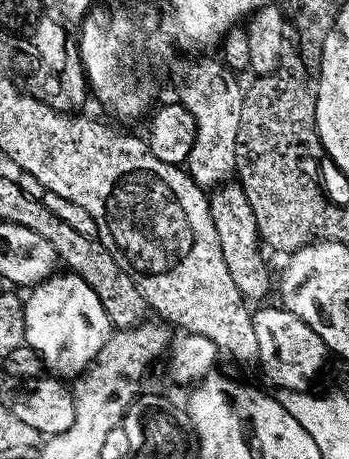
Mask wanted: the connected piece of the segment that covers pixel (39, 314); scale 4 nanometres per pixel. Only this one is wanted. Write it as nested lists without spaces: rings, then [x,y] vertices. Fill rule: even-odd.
[[[58,272],[29,292],[30,296],[24,300],[25,345],[36,350],[45,363],[50,362],[61,373],[87,371],[112,333],[109,316],[94,290],[80,275]]]

